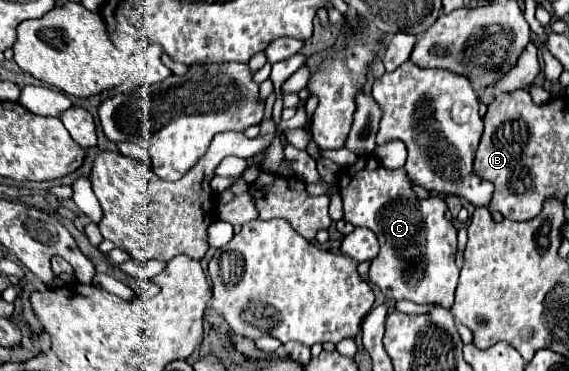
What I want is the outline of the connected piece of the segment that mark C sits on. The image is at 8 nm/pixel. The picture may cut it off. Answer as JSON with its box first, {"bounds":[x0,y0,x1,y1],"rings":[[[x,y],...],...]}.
{"bounds":[341,155,459,303],"rings":[[[359,155],[357,161],[341,171],[341,197],[343,197],[343,219],[371,229],[379,239],[379,253],[371,259],[369,281],[375,283],[383,295],[391,301],[413,301],[427,303],[427,289],[453,289],[447,281],[457,281],[459,269],[455,267],[455,247],[457,247],[457,229],[453,223],[445,219],[447,203],[441,197],[429,195],[427,199],[419,199],[413,191],[413,181],[409,179],[405,167],[387,169],[379,165],[373,155]]]}

